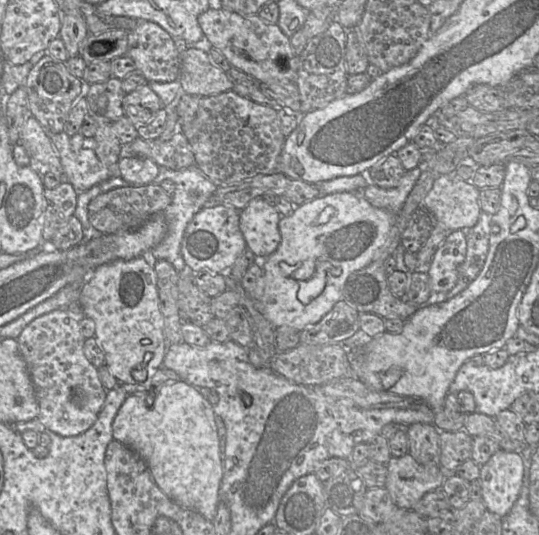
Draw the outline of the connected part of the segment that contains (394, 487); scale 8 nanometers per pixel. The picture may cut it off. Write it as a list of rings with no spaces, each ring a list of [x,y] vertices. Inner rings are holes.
[[[409,453],[401,457],[392,456],[386,464],[387,478],[385,488],[398,508],[412,509],[413,506],[429,491],[441,488],[446,477],[440,465],[423,465]]]

